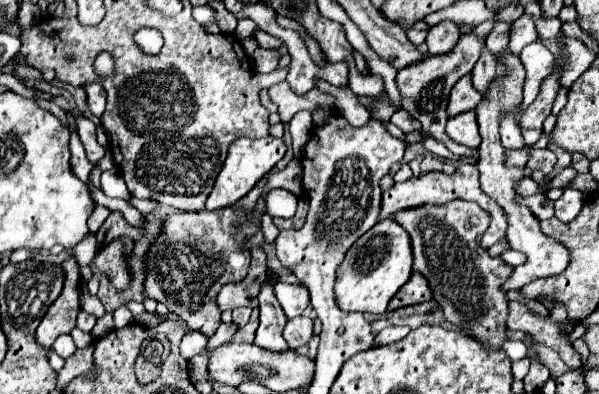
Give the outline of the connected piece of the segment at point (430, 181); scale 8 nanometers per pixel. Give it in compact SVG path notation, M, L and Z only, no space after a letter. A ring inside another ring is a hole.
M464 161L452 175L446 175L442 171L432 171L432 173L424 173L420 177L412 177L404 183L394 183L394 187L390 187L388 191L384 191L382 195L382 213L380 213L380 219L384 217L394 217L396 209L408 209L408 207L416 207L416 205L442 205L444 201L452 201L452 199L466 199L466 201L474 201L478 203L482 209L488 209L488 213L492 215L492 223L490 223L490 229L484 233L482 237L482 245L484 249L490 249L494 243L498 243L504 233L506 233L506 227L508 227L508 219L506 219L506 211L496 203L496 199L492 199L490 195L486 195L482 189L480 189L480 183L478 183L478 169L476 169L476 163L472 161Z

